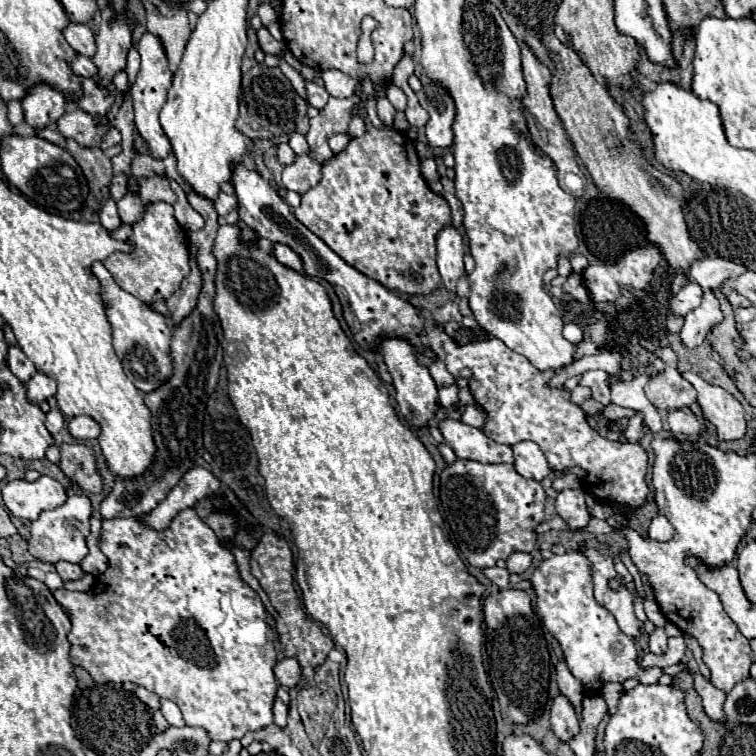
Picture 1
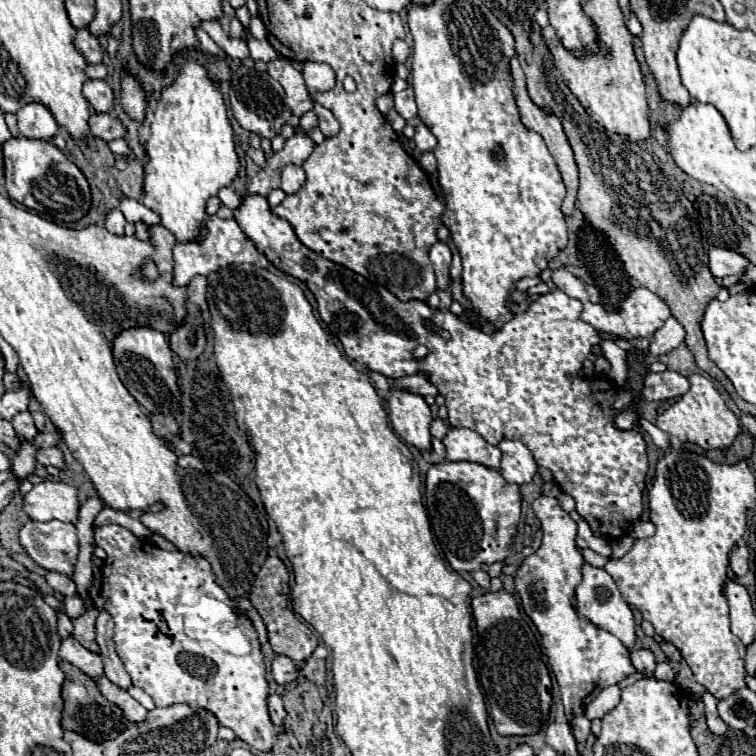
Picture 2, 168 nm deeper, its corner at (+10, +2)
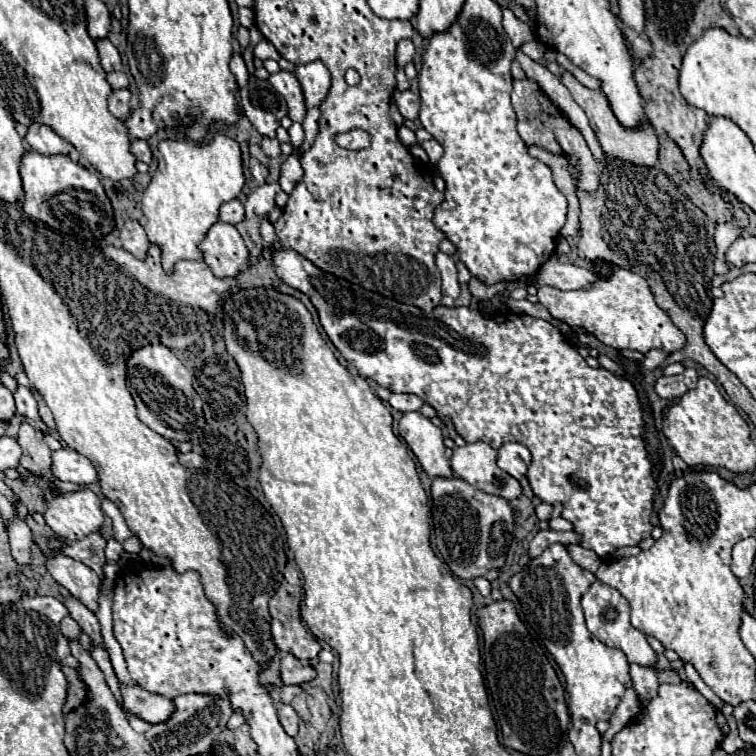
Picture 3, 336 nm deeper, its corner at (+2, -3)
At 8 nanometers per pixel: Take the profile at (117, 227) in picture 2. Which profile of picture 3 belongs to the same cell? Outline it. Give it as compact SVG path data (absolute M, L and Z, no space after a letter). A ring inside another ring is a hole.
M126 221L124 229L120 231L120 241L128 253L132 253L136 259L144 259L150 247L150 241L138 221Z

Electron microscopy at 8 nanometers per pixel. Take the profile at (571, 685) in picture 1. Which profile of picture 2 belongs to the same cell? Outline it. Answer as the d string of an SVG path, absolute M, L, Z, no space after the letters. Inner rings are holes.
M572 716L569 723L576 739L578 749L582 752L586 744L586 736L590 733L591 721L588 720L586 716Z

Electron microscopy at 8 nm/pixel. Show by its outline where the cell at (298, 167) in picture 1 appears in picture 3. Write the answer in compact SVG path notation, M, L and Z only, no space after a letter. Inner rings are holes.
M290 155L284 163L282 163L282 169L280 169L280 189L284 193L292 193L292 187L302 179L304 175L304 169L300 165L300 159L296 155Z

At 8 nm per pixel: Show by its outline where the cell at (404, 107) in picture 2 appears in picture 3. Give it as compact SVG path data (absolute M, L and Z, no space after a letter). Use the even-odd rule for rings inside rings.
M394 91L394 101L402 113L404 119L414 121L420 111L420 97L412 91Z

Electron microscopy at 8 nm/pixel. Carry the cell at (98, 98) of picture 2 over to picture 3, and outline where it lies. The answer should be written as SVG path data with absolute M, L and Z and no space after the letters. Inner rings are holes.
M128 89L114 91L108 99L108 111L122 121L128 119L128 115L130 115L130 91Z

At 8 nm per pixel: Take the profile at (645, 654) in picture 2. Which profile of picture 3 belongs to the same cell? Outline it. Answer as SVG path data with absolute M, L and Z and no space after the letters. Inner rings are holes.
M632 663L630 677L632 677L632 687L634 687L640 701L650 701L658 695L658 679L656 679L654 669L640 667L640 665Z

